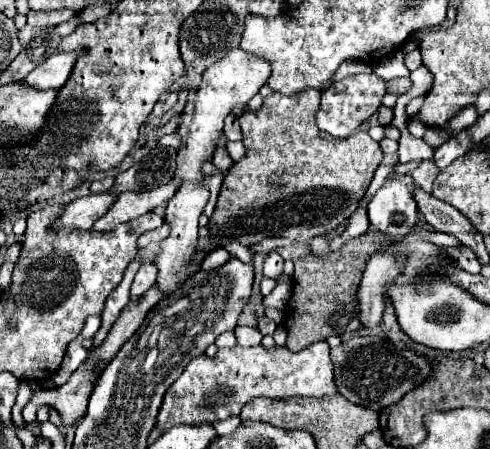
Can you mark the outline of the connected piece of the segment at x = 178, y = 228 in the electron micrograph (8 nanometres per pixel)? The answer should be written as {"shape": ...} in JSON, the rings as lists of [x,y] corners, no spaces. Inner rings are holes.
{"shape":[[[233,49],[227,53],[227,57],[205,69],[199,89],[189,91],[185,111],[177,125],[181,147],[177,149],[175,177],[181,177],[181,185],[177,193],[169,199],[165,213],[165,223],[171,227],[169,237],[161,241],[161,249],[153,259],[153,263],[157,265],[157,287],[163,295],[179,291],[189,279],[189,271],[193,267],[193,253],[197,253],[197,219],[209,199],[209,189],[203,185],[203,179],[207,177],[203,173],[203,165],[213,159],[215,141],[223,133],[223,121],[235,107],[249,103],[249,99],[259,93],[259,89],[267,83],[269,73],[271,67],[265,59],[249,55],[241,49]]]}

